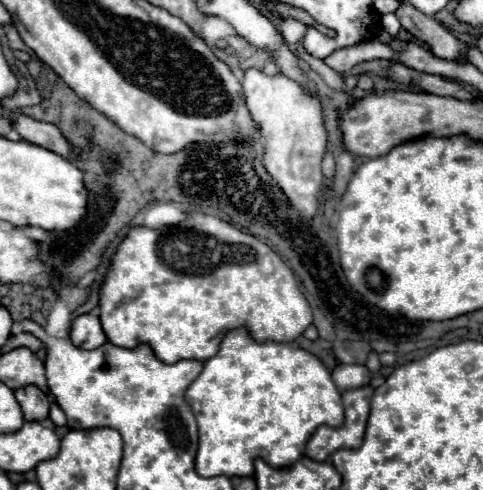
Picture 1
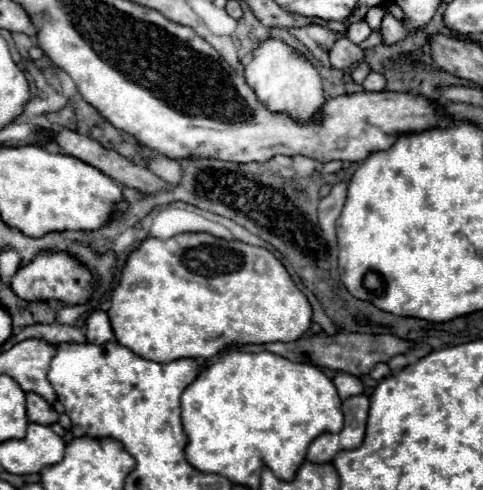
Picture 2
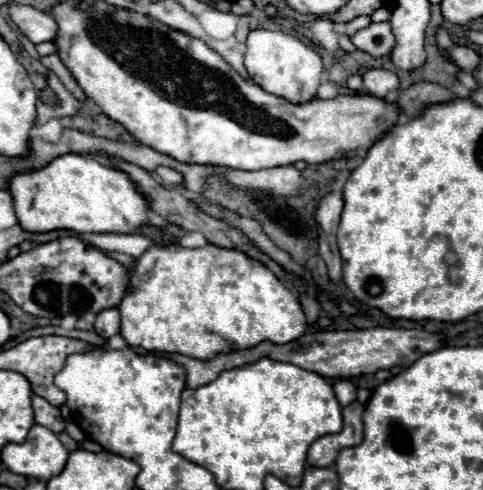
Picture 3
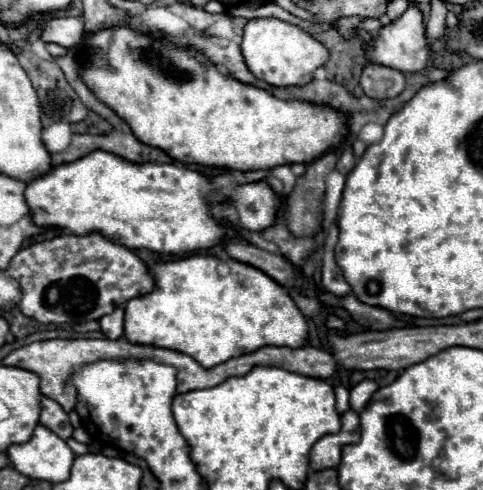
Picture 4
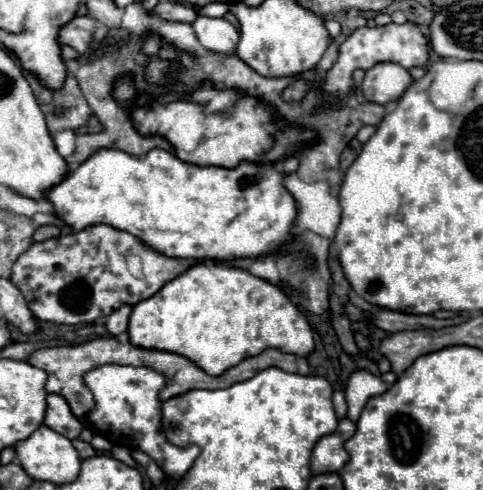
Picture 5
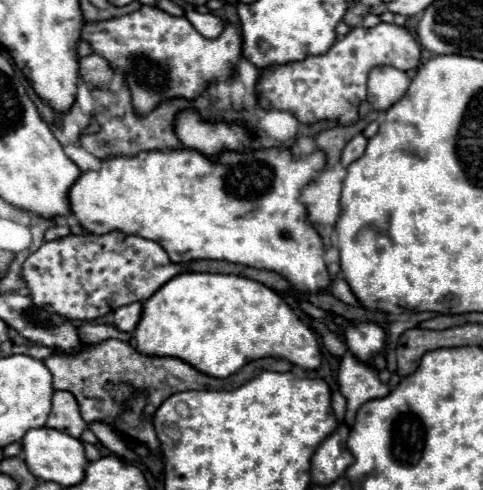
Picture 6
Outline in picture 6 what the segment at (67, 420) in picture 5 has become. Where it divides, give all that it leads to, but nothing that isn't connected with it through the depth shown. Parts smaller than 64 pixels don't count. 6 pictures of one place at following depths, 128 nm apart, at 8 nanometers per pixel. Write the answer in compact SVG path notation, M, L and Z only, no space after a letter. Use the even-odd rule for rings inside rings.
M54 392L52 396L52 410L46 422L48 428L66 432L74 438L80 438L82 430L88 426L78 410L78 402L70 392Z

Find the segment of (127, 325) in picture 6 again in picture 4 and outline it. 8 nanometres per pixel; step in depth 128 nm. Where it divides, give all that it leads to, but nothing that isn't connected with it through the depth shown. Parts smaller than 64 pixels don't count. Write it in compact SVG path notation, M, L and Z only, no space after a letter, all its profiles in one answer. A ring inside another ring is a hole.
M116 308L114 312L102 316L100 328L108 338L112 338L112 340L120 338L122 332L124 332L124 308Z

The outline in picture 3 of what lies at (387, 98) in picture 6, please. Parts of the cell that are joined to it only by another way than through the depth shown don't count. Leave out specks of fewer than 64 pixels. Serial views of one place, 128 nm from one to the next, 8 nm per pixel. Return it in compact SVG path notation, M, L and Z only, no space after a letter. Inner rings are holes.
M370 68L364 76L364 88L368 94L384 98L390 90L398 88L398 78L394 72L384 68Z

